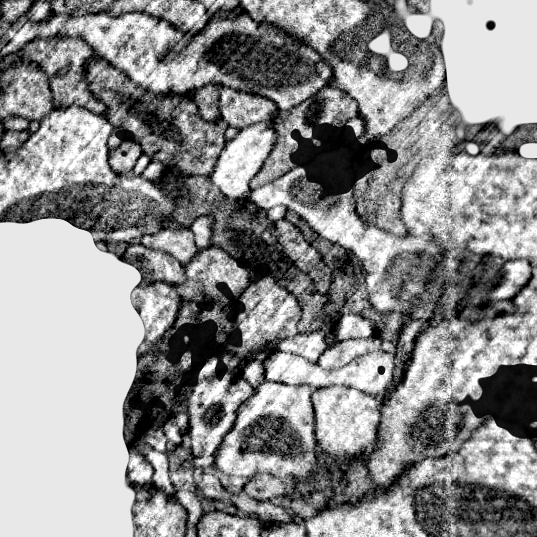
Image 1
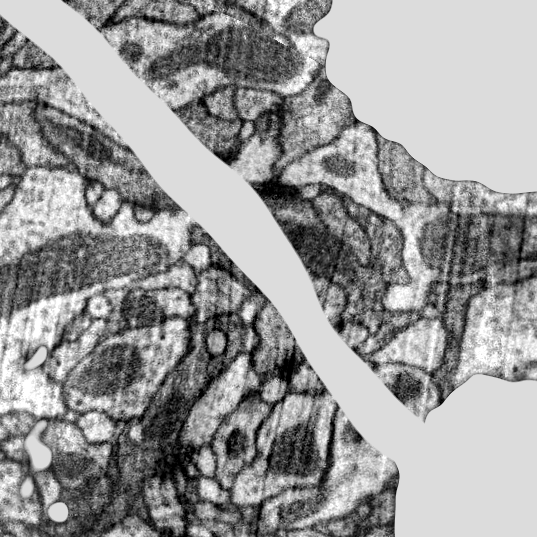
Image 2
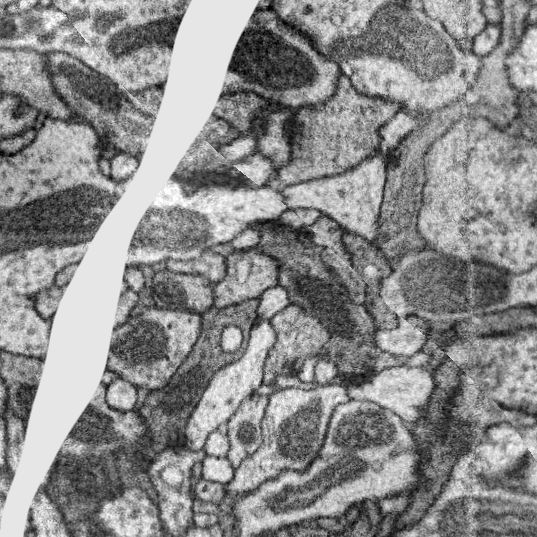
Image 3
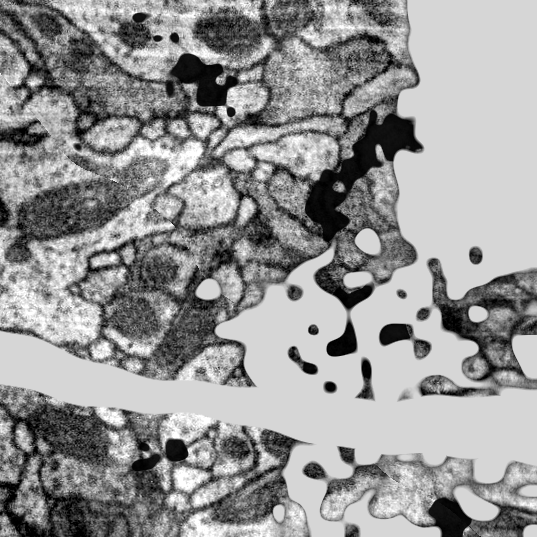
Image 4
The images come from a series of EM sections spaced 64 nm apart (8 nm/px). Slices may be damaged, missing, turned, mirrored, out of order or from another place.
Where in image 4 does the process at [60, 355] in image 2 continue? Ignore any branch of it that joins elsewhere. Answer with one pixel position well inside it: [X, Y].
[100, 286]

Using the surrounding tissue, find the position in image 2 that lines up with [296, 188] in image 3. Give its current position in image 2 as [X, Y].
[292, 165]

